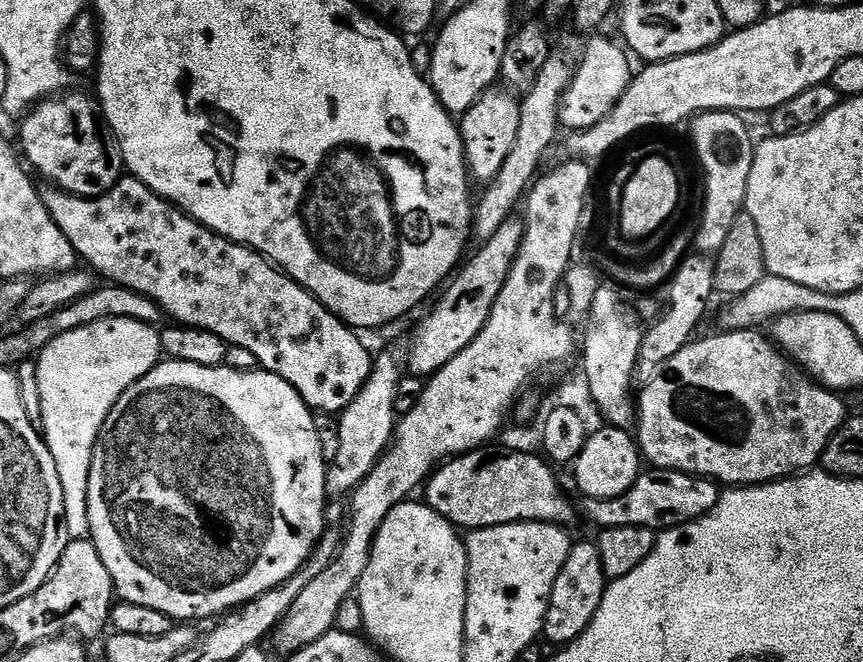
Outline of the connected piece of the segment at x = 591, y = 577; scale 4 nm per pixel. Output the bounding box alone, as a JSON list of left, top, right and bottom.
[543,539,606,646]

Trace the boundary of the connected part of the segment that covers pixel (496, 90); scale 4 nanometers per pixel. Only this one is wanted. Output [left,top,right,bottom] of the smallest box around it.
[458,86,520,181]

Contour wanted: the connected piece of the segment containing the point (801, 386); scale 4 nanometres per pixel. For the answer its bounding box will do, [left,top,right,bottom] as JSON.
[634,330,846,486]

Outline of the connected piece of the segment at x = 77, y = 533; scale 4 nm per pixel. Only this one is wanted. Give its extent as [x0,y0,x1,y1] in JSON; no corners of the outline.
[37,318,161,540]

